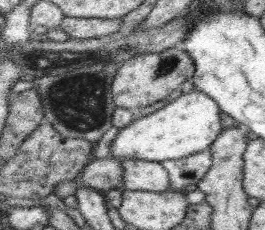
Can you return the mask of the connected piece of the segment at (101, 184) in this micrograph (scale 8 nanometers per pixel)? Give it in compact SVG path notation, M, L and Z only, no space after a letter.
M115 157L97 158L94 161L91 160L80 176L75 177L72 181L59 183L53 193L63 200L64 197L75 195L79 187L90 188L104 194L112 188L124 190L122 176L122 168Z

